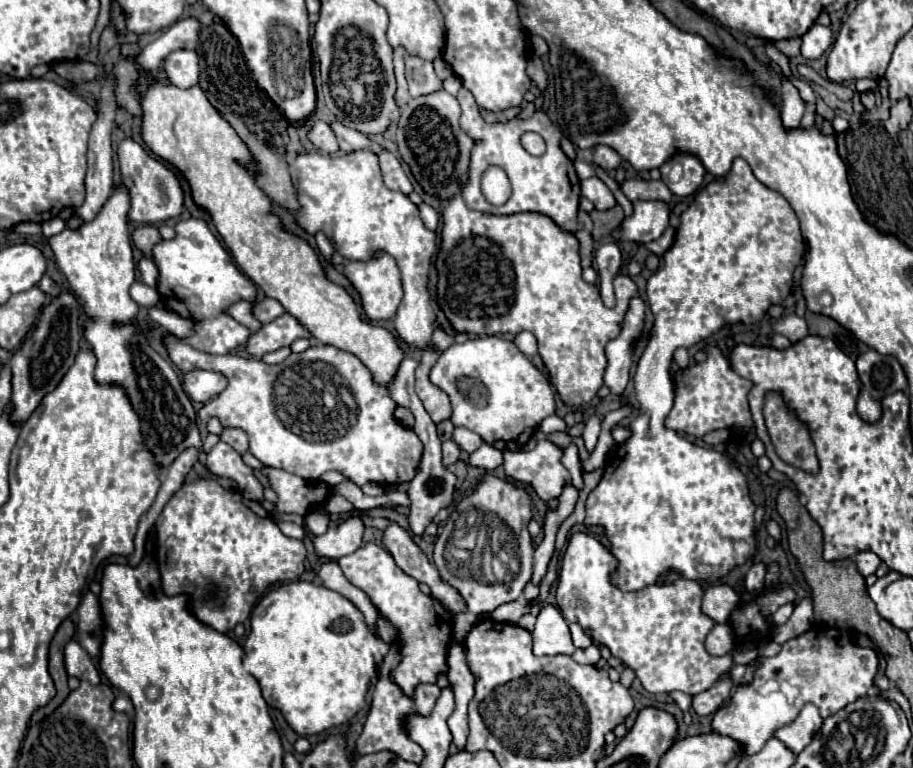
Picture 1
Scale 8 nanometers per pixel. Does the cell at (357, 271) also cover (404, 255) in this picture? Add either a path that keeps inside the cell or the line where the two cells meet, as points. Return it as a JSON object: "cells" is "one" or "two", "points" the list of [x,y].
{"cells":"two","points":[[346,261],[369,261],[376,257],[378,253],[388,254],[395,259],[400,270],[404,296],[392,321]]}

